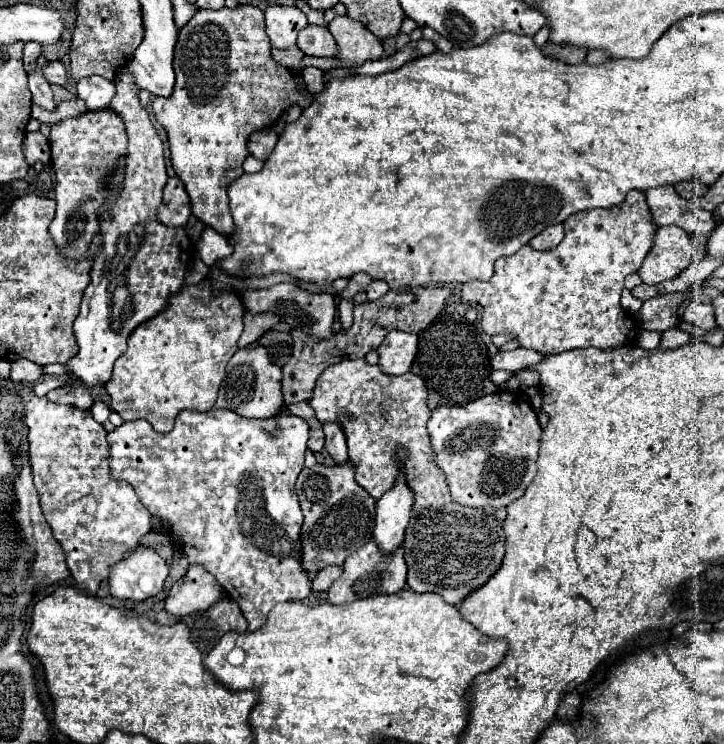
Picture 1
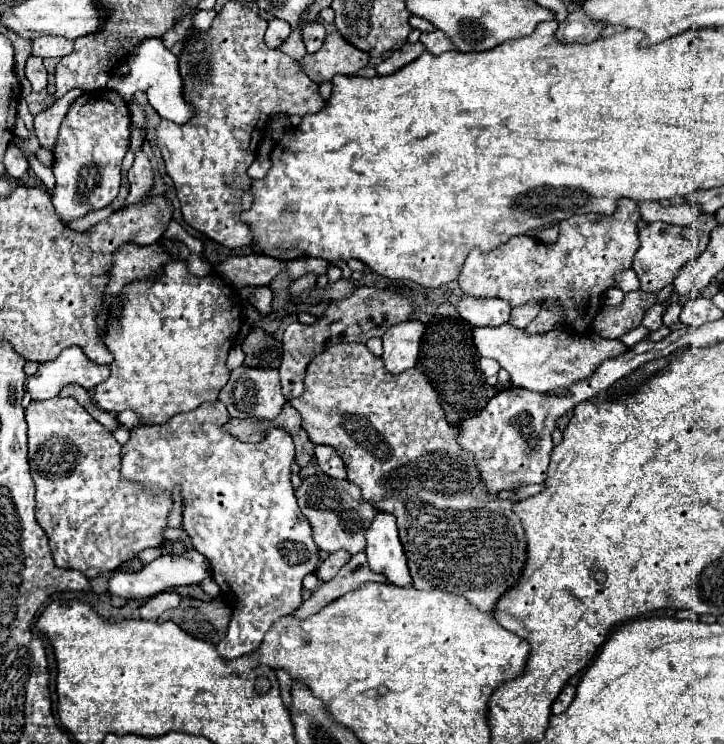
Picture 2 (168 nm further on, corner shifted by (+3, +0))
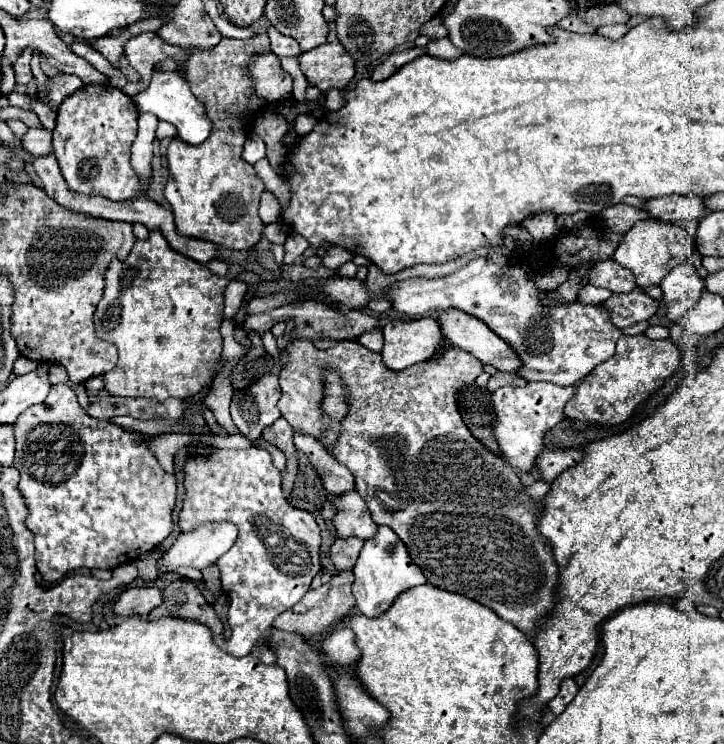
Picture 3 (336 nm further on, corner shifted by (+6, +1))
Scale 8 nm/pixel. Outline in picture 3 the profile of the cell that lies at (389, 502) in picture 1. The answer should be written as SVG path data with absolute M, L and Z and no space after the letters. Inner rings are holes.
M379 527L377 535L365 541L359 559L353 567L353 573L355 573L355 581L353 581L355 607L361 615L373 619L381 617L403 591L427 583L423 571L419 567L413 567L405 543L389 527Z

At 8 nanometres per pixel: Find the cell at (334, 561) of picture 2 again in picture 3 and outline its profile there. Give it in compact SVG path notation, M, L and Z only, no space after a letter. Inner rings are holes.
M347 537L347 539L337 539L331 545L331 559L335 561L335 567L339 571L343 569L353 569L355 561L359 557L359 551L363 547L363 539L359 537Z

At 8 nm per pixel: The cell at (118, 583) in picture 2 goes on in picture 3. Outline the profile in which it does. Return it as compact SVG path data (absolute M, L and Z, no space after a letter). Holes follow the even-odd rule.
M229 521L203 523L197 529L193 529L191 533L181 533L179 535L175 545L159 561L159 575L167 575L167 573L171 573L173 567L181 567L181 565L195 567L195 569L205 569L205 567L213 565L219 555L223 555L227 549L231 549L231 545L235 541L237 541L237 527L233 523L229 523Z

